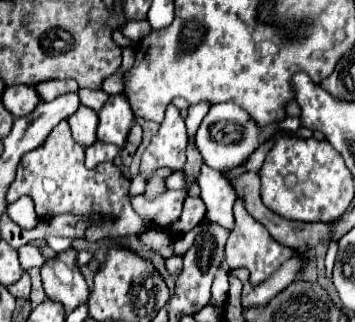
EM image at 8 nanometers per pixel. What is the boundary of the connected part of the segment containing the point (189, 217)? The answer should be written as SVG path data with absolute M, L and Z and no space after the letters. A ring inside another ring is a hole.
M187 195L179 219L177 219L175 223L171 223L171 225L169 225L167 229L163 229L163 231L169 233L171 239L177 239L179 235L185 235L187 231L195 229L203 219L205 219L205 203L203 203L203 199L201 199L201 197Z

